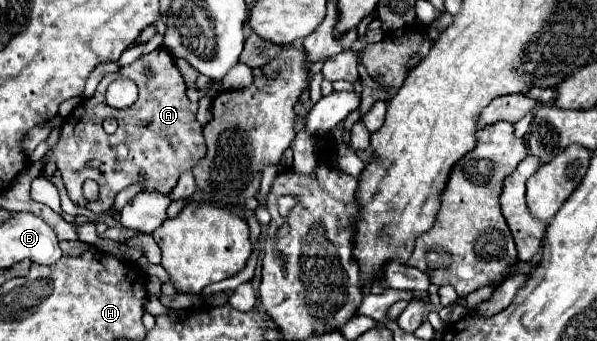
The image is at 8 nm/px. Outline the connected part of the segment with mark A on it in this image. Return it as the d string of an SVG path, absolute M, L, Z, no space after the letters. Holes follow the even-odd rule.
M159 47L135 63L121 67L117 73L103 77L99 87L109 87L117 77L129 77L139 87L139 99L129 109L109 109L105 105L105 93L97 91L91 99L85 99L81 105L73 109L73 113L65 119L61 127L61 137L57 147L45 161L57 161L57 169L61 171L65 189L73 203L79 207L87 207L95 215L103 215L115 201L115 195L139 181L139 171L145 171L145 189L169 193L179 175L191 171L197 161L205 155L205 139L203 127L197 123L197 103L189 101L185 95L185 81L177 71L173 57L167 49ZM145 67L151 67L153 75L145 75ZM115 117L119 127L113 135L103 131L103 119ZM91 161L99 161L99 167L89 165ZM93 179L99 185L99 199L85 201L83 197L83 181Z

